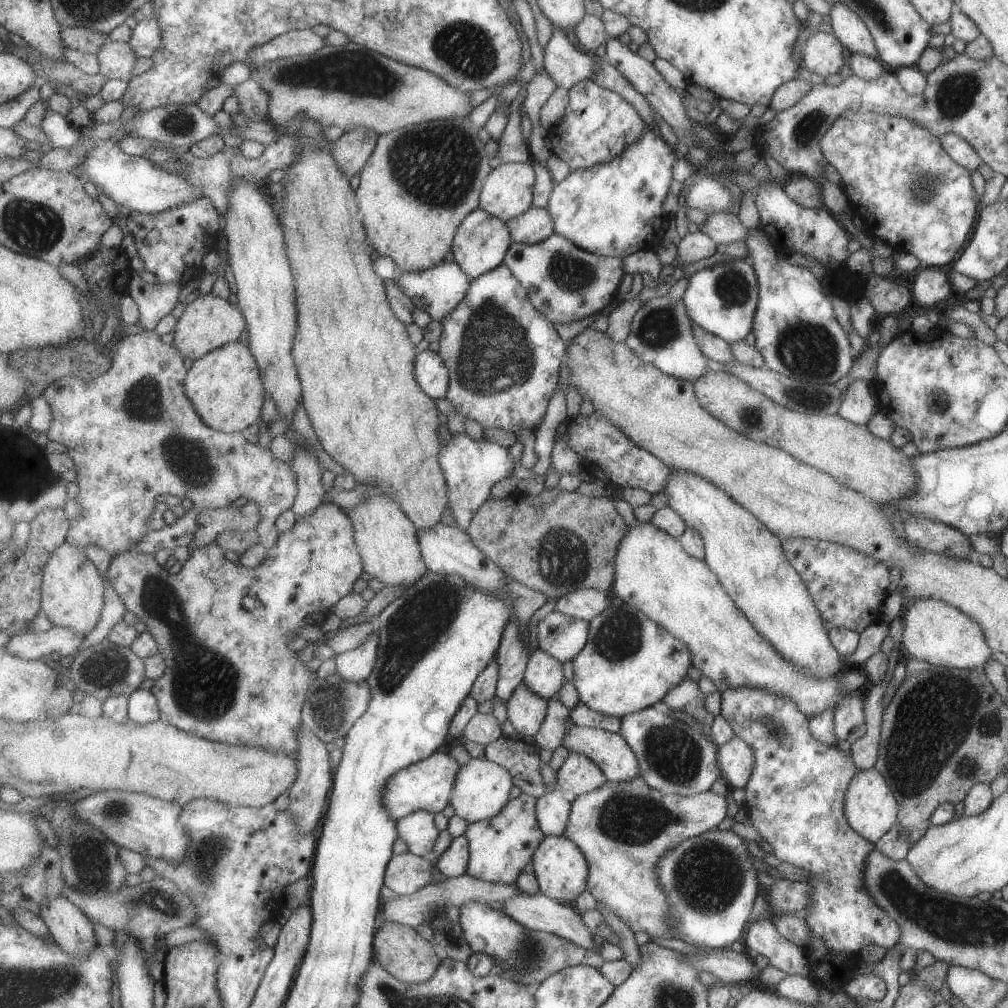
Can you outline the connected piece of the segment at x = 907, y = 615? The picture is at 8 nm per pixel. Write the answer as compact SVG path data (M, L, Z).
M930 598L918 600L914 606L906 607L900 619L904 623L902 648L908 652L908 656L924 660L932 666L983 669L993 655L980 624L948 602Z

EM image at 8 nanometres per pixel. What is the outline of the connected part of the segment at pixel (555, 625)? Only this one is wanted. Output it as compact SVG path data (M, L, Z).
M557 609L539 624L540 647L562 662L573 661L581 655L588 640L589 621Z

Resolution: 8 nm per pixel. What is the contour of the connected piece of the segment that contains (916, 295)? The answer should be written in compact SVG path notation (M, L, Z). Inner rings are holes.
M920 267L915 271L910 290L914 302L930 310L952 294L950 285L949 275L941 267Z

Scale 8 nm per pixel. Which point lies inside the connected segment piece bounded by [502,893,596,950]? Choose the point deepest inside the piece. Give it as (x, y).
(540, 912)

